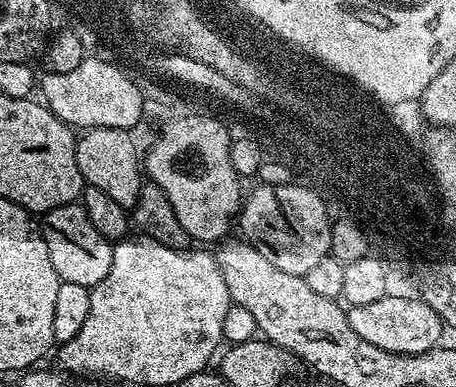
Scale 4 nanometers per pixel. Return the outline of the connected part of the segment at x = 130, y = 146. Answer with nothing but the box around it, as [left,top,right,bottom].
[75,127,145,211]

